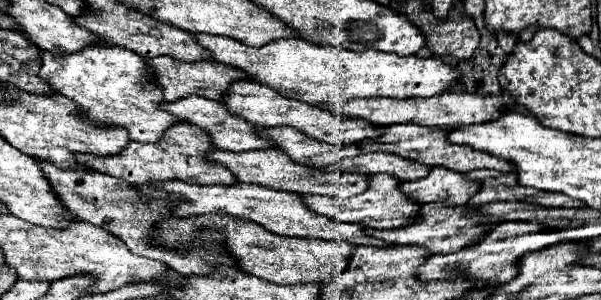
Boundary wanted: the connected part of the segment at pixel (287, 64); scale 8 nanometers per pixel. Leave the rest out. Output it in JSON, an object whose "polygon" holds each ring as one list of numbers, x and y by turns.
{"polygon":[[196,34,200,46,214,54,214,60,248,72,254,80,272,86,282,96,308,104,348,102,354,98,390,96,390,98,428,98,446,92,458,84,460,76,454,66,440,58,398,56,390,52,350,52,338,46,320,46,306,40,286,38,260,48,250,48,234,38]]}

